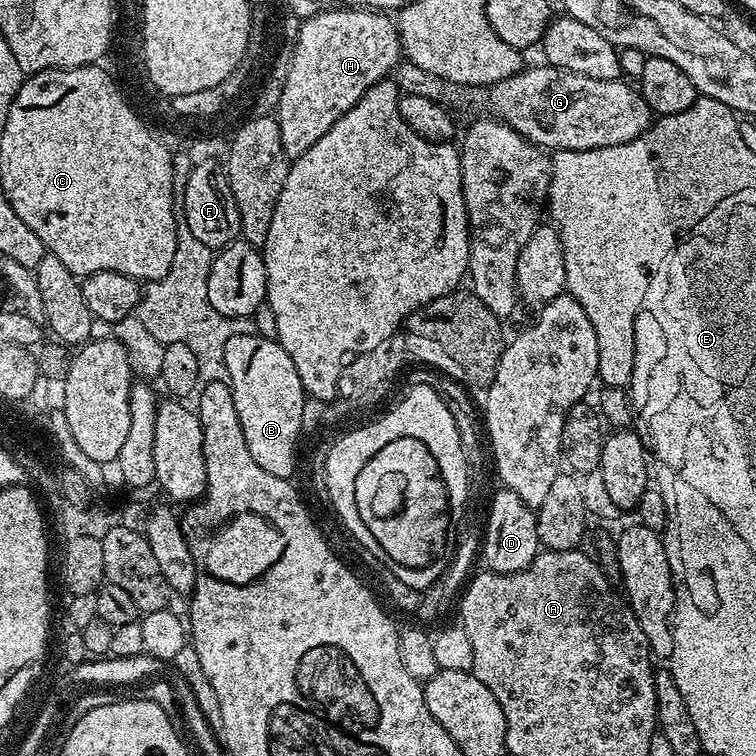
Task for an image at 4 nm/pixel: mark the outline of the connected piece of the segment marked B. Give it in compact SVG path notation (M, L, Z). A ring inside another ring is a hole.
M251 331L234 334L226 342L224 357L228 371L228 383L232 385L234 394L234 410L238 410L238 422L242 422L242 434L246 438L246 447L254 462L266 470L266 474L274 474L278 478L288 480L295 475L292 469L292 443L301 433L296 431L296 425L302 427L302 410L305 402L304 387L298 378L298 370L294 370L294 362L290 362L290 354L281 346L279 340L268 340Z

